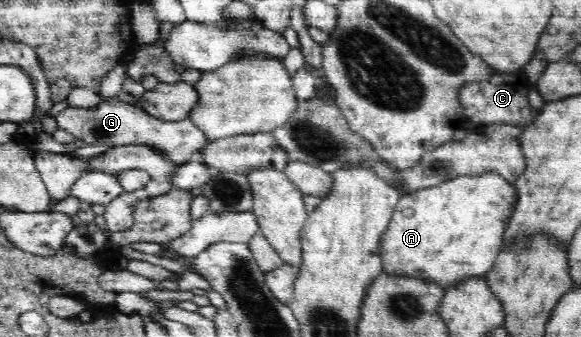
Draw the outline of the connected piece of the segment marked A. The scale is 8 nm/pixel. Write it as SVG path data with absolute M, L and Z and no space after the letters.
M485 170L480 174L463 174L435 187L401 196L386 233L379 242L383 270L389 274L437 282L444 290L459 285L459 282L469 276L484 277L504 246L504 236L510 215L515 211L515 203L517 190L513 188L513 184L491 170Z

